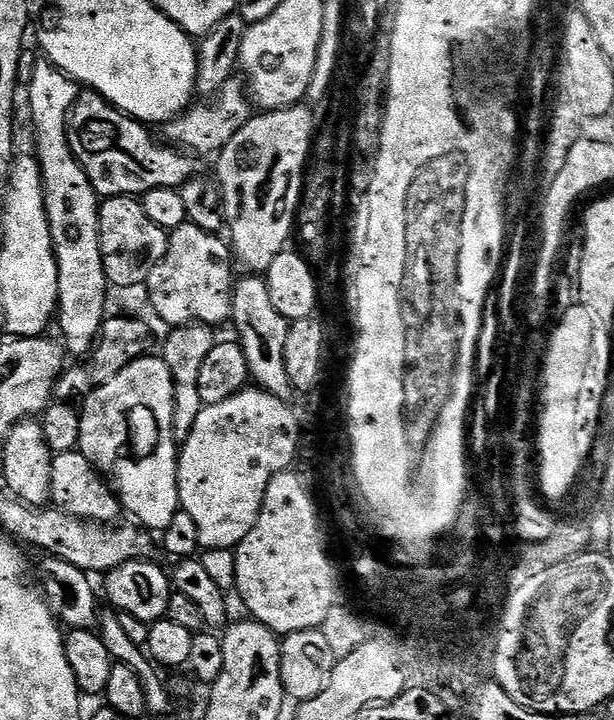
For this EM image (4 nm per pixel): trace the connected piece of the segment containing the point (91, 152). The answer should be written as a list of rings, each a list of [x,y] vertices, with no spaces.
[[[81,91],[68,115],[68,141],[74,158],[86,170],[86,178],[94,186],[96,195],[143,197],[145,192],[159,188],[179,190],[186,181],[197,175],[197,157],[156,140],[139,120],[119,112],[96,92]]]

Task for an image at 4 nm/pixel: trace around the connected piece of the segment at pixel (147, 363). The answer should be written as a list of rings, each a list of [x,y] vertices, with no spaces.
[[[145,354],[130,362],[130,366],[110,378],[110,382],[101,384],[89,396],[83,397],[78,451],[108,481],[109,488],[120,501],[121,509],[127,515],[129,512],[136,519],[133,521],[137,525],[160,534],[166,526],[170,526],[174,514],[181,511],[181,506],[178,490],[178,446],[172,433],[174,382],[170,378],[170,370],[166,370],[166,362],[159,355],[152,355]]]

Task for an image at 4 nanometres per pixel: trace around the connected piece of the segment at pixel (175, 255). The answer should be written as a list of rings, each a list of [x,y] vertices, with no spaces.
[[[185,222],[171,229],[168,238],[168,252],[150,270],[146,285],[148,300],[152,308],[168,323],[181,324],[228,324],[232,314],[232,289],[234,287],[234,257],[229,245],[214,232],[207,232],[198,226]]]

